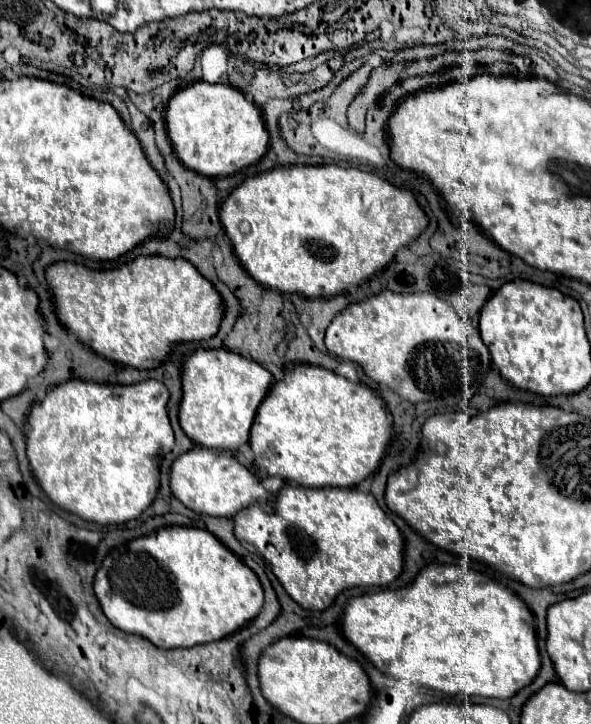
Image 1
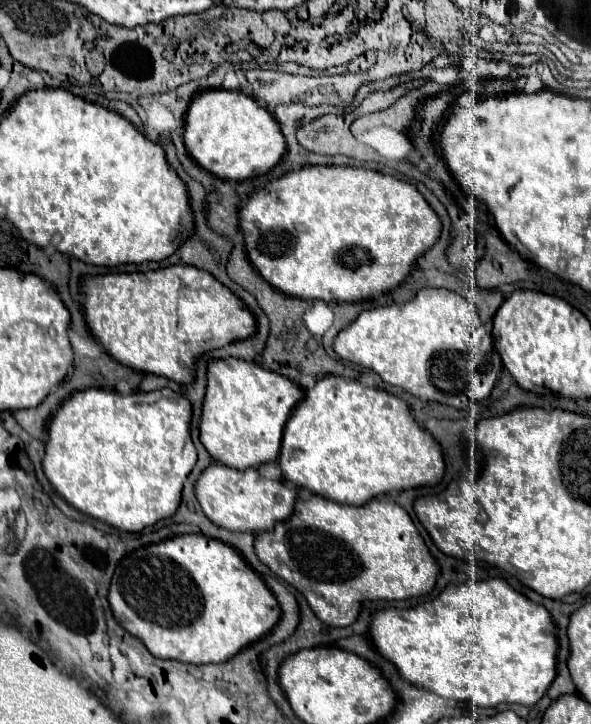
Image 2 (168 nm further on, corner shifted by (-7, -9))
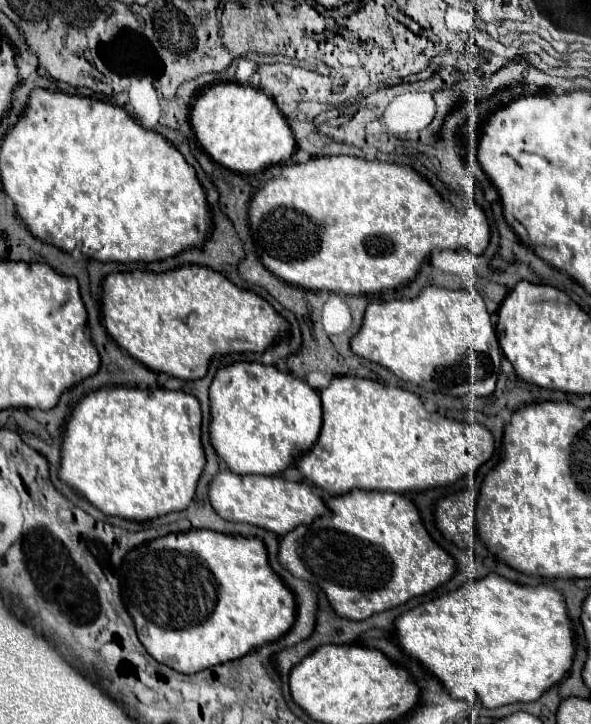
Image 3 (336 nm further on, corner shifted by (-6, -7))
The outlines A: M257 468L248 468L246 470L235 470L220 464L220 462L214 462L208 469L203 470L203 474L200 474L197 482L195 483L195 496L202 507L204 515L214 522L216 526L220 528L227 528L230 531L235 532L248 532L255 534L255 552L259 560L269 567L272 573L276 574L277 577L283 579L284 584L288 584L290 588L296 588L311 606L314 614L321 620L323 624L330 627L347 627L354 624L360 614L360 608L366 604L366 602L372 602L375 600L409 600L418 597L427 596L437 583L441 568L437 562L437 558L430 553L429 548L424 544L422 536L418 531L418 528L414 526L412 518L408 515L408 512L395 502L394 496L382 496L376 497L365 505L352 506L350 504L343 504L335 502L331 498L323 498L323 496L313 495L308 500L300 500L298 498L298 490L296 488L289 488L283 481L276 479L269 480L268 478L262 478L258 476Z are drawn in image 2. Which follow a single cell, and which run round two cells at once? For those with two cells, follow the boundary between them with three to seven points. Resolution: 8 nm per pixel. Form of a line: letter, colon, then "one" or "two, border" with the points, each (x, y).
A: two, border (299, 499), (287, 519), (283, 522), (278, 521), (270, 530), (262, 530), (256, 535)

